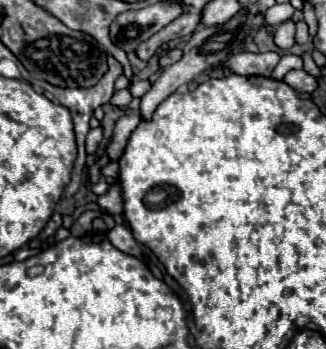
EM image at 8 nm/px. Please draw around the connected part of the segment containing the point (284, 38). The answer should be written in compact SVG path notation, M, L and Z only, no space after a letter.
M292 19L284 21L282 25L278 25L276 33L274 33L274 41L278 47L282 49L288 49L294 45L294 33L296 33L296 23Z

